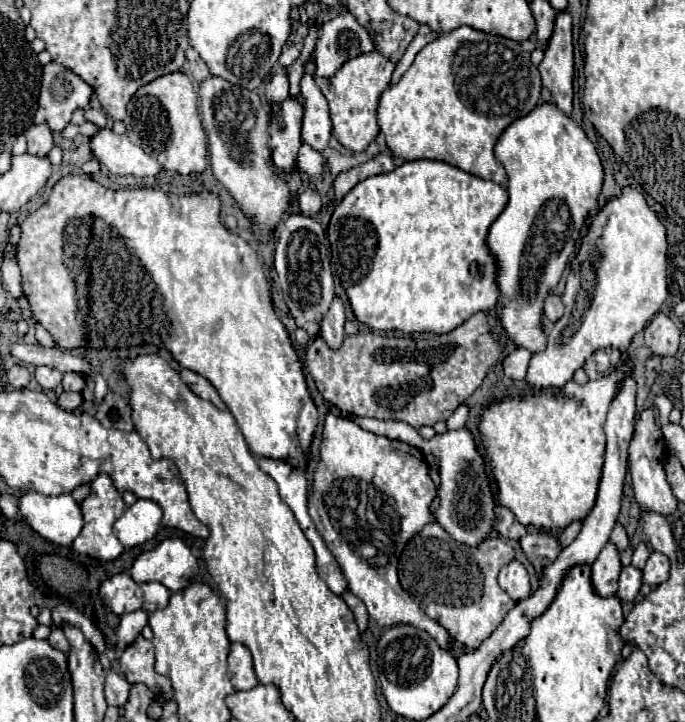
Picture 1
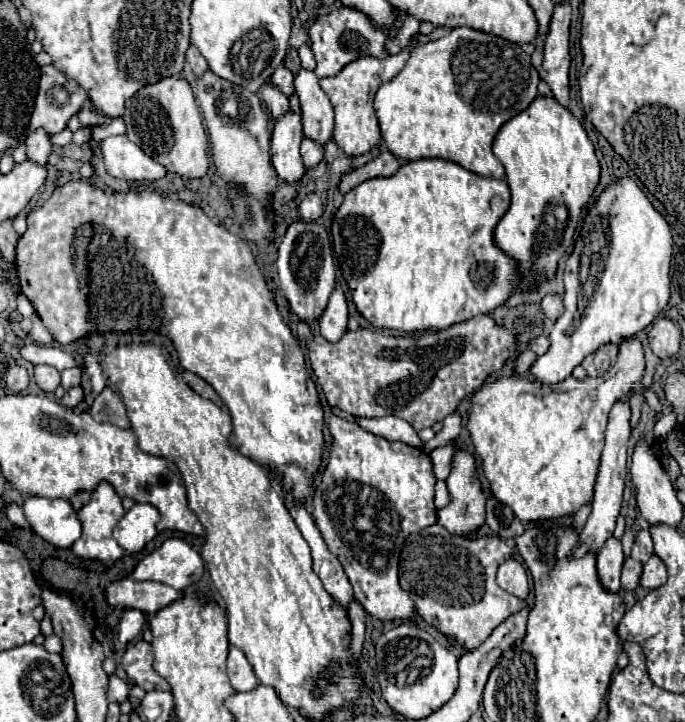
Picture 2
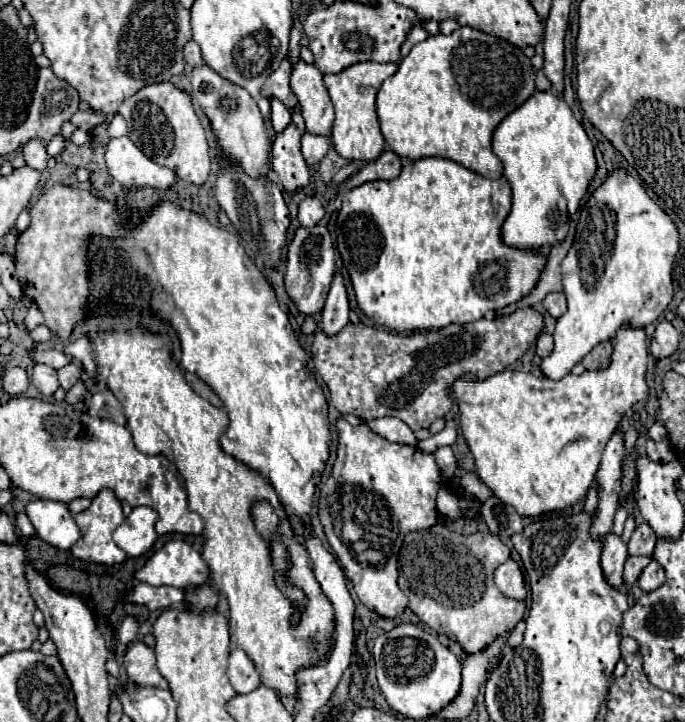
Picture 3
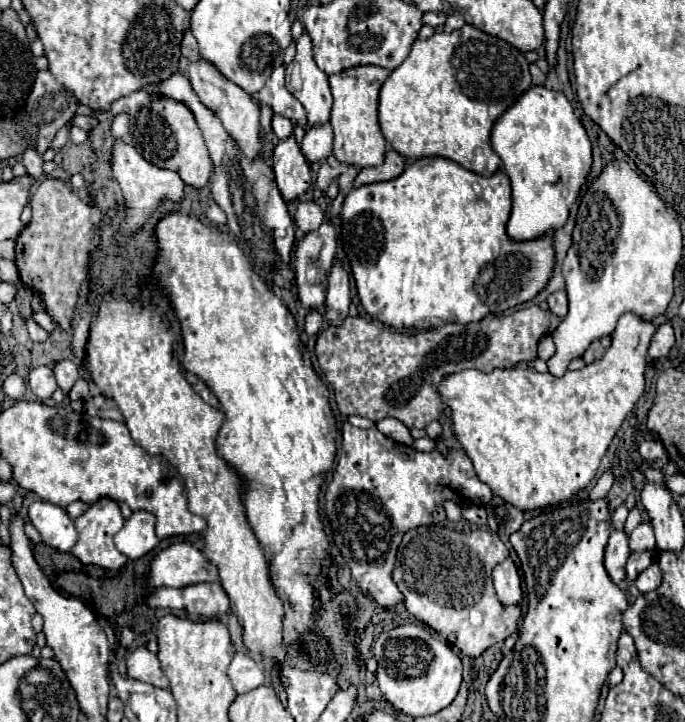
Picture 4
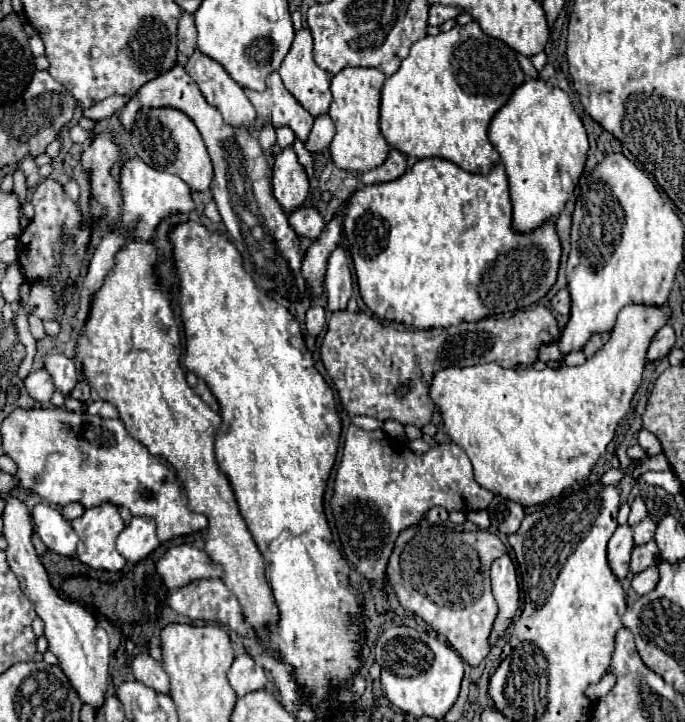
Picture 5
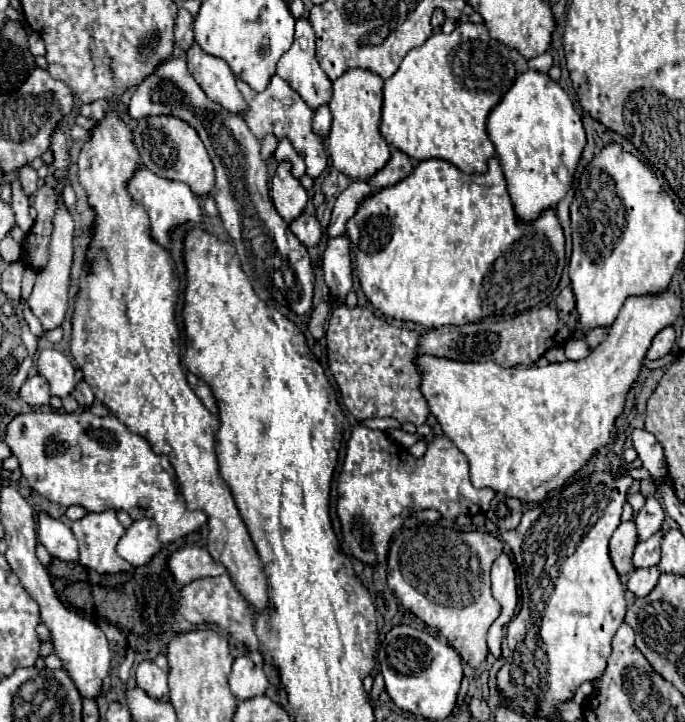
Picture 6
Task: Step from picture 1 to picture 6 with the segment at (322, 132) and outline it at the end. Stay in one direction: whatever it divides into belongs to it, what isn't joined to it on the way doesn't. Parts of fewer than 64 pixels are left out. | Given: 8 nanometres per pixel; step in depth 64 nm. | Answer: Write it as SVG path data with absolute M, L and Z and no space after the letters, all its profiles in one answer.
M298 20L296 22L296 36L294 36L292 48L280 58L280 64L278 64L278 70L276 70L276 74L282 80L286 80L290 84L290 88L296 90L300 94L300 98L312 110L328 104L330 98L332 98L332 82L328 80L328 76L320 68L320 64L318 64L318 60L314 56L314 48L316 48L316 36L314 36L314 30L312 30L310 22L308 20Z

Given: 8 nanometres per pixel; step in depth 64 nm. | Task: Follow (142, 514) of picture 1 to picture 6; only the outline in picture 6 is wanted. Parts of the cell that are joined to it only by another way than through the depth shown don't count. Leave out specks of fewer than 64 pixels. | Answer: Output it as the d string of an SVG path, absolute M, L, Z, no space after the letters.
M144 518L144 520L132 522L132 526L120 538L116 552L132 566L144 566L160 550L160 546L162 544L158 542L156 522L150 518Z

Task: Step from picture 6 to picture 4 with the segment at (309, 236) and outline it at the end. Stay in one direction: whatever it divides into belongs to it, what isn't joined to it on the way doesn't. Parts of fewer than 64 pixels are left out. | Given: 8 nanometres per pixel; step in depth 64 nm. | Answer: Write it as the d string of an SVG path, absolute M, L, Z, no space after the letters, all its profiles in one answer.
M298 202L298 208L296 208L296 216L294 216L294 222L298 224L298 228L302 232L312 232L316 230L324 220L324 212L320 210L320 206L316 202Z

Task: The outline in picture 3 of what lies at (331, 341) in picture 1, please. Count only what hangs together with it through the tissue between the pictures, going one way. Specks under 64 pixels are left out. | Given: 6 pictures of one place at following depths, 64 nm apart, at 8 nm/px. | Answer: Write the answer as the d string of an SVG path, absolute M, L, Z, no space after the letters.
M334 276L334 282L328 292L326 306L322 310L322 332L326 336L336 336L348 324L348 296L342 276Z

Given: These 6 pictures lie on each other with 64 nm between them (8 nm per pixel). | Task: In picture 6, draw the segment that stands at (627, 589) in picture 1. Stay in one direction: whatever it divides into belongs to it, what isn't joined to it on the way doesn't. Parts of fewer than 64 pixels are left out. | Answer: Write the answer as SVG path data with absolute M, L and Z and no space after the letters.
M664 530L656 532L652 538L648 538L646 542L640 542L636 546L634 558L632 558L634 568L650 568L660 562L660 538L662 536L664 536Z

